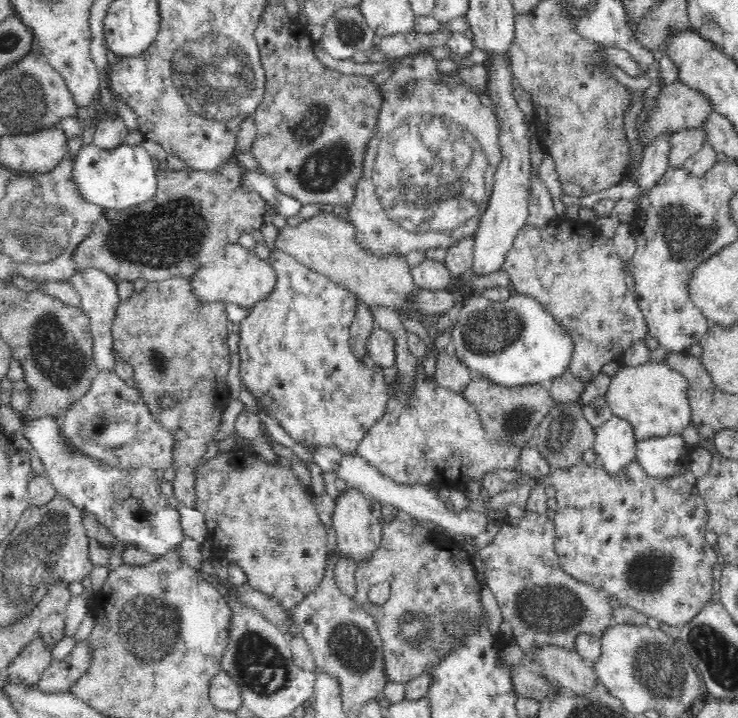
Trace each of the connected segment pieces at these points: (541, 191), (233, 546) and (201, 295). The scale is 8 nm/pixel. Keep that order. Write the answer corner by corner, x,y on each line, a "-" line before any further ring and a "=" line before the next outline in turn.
532,174
534,186
529,198
529,215
526,220
526,226
539,228
546,224
551,224
557,220
554,204
552,203
552,195
546,186
542,186
542,182
=
232,451
217,452
212,460
194,468
193,510
204,514
208,537
228,562
240,566
248,584
270,598
276,598
293,620
293,610
322,580
328,553
327,533
318,516
310,489
300,483
294,471
280,465
268,466
261,459
250,460
250,454
238,464
232,462
=
238,243
230,244
225,249
225,254
216,259
213,263
202,266
198,272
193,273
191,284
194,286
196,297
202,302
231,303
238,307
250,309
254,304
266,300
270,294
274,294
274,288
278,277
276,271
267,260
260,260
254,250
243,248

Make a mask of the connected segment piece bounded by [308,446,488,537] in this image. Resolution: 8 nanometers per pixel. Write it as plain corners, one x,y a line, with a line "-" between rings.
319,446
308,450
313,457
315,463
321,468
322,472
330,471
336,473
342,480
345,480
352,488
360,491
366,499
376,501
381,505
391,504
395,511
402,510
411,517
418,520
429,521
440,527
440,532
447,536
470,534
470,536
478,536
482,532
486,532
488,526
488,516
482,512
474,512
474,510
454,510
448,508
438,497
438,488
429,487
428,485
400,485
388,477
381,475
376,468
368,465
360,455
356,453
343,453
336,447

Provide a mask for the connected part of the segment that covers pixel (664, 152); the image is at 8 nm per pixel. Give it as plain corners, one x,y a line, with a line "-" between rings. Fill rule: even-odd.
662,130
650,140
643,150
641,165
639,166
635,182
639,187
647,192
656,184
657,180
668,168
668,152
671,149
671,138
678,130

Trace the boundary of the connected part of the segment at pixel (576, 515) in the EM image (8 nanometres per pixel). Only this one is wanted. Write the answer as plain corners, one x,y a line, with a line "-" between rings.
598,458
590,466
579,463
574,466
568,466
568,468
556,467
544,476
529,478
533,479
536,485
544,484
545,487
551,486
556,489
555,498
558,501
558,508
554,511
553,518
556,531
555,553
558,555
560,567
567,575
602,590
605,594
618,600
622,605
632,607
643,619
650,616
656,618
663,625
663,628
672,632
676,632
680,626
690,622
704,608
706,602
710,600
712,591
715,588
712,585
714,584
714,576
712,574
714,574
714,566
717,563
716,552
712,545
704,539
704,534
708,530
706,510
704,509
705,502
699,495
696,485
694,486
686,482
684,474
664,476
662,478
648,476
637,459
630,462
630,464
626,464
620,472
610,474
601,462
601,459

